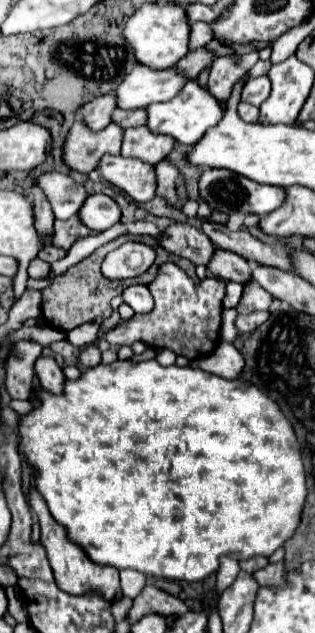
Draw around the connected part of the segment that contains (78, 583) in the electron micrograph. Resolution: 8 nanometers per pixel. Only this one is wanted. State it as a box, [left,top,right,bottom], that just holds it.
[30,490,122,602]

